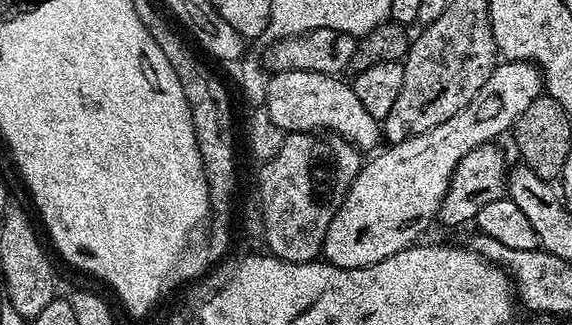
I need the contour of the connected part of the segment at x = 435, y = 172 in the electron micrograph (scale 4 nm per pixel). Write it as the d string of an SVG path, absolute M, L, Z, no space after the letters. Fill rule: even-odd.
M500 61L496 68L486 77L486 85L474 93L474 101L466 105L466 109L458 109L450 121L442 121L442 125L434 125L434 129L426 129L426 133L418 133L414 137L406 137L406 141L385 146L385 151L377 150L372 160L365 162L360 168L358 177L348 187L346 197L334 213L330 221L330 229L326 229L323 258L336 267L358 269L369 267L378 261L386 261L394 253L404 247L413 246L416 239L431 223L437 222L436 214L442 205L442 197L452 179L452 170L474 149L483 143L499 140L499 135L507 132L516 118L526 111L530 101L534 101L542 93L540 69L535 63L519 61Z

